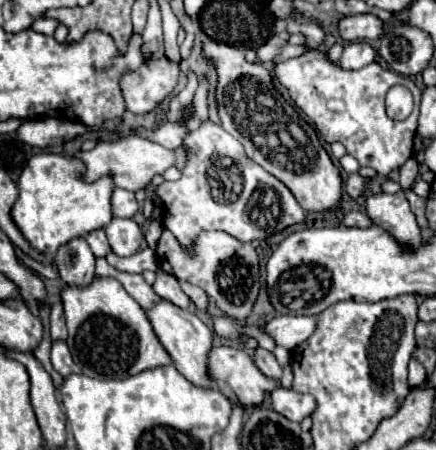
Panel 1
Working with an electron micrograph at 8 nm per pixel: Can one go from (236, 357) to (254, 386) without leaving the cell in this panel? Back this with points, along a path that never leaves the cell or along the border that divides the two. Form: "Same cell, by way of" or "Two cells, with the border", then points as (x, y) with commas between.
Same cell, by way of (248, 370)

